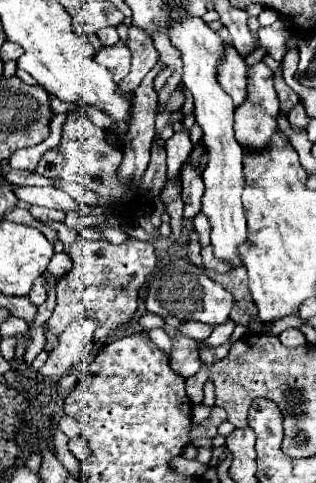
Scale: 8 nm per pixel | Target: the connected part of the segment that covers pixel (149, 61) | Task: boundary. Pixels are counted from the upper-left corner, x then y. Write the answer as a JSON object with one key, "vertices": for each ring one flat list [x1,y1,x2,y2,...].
{"vertices":[[135,26,129,28,129,42,127,42,133,60,131,60,131,72,123,78,123,82,119,86,123,86,123,90,135,90,139,86,139,82,143,80,143,76,159,62,159,54,153,46,153,40,149,34,143,34,143,30,135,30]]}

